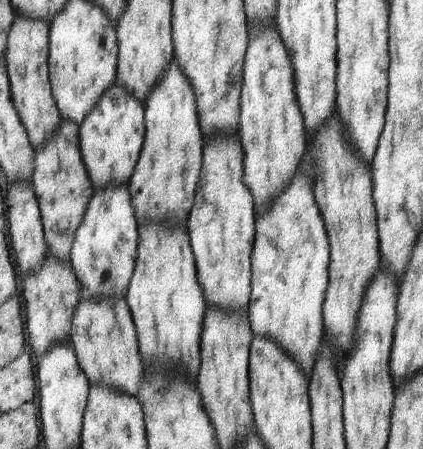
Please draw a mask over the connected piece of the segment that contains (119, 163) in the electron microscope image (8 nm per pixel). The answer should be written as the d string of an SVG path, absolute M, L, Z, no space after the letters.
M118 81L99 100L87 119L80 125L80 149L89 177L97 190L108 186L125 186L133 177L146 141L146 106L138 98L128 94Z

